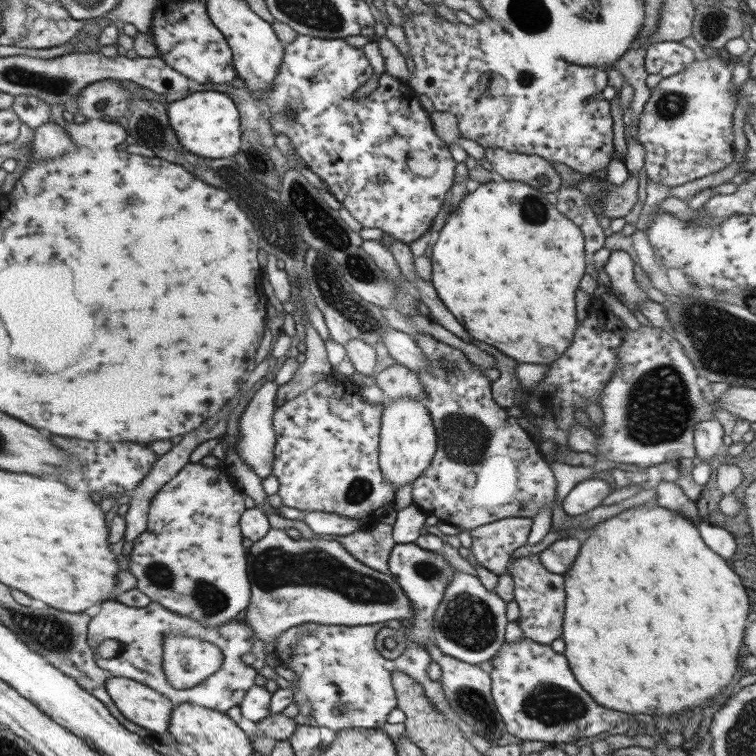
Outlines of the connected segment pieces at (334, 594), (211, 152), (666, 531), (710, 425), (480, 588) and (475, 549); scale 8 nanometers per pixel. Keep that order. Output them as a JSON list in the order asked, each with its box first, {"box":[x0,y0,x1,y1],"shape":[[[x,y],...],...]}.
[{"box":[244,528,414,646],"shape":[[[271,528],[268,534],[253,542],[248,552],[248,576],[251,586],[250,604],[244,610],[244,621],[252,627],[254,636],[271,646],[290,628],[308,622],[336,624],[340,626],[362,626],[392,619],[412,620],[414,606],[410,598],[391,574],[384,574],[366,564],[358,562],[348,550],[336,540],[324,538],[293,539],[280,528]]]},{"box":[166,91,245,158],"shape":[[[200,91],[172,101],[166,107],[168,120],[176,130],[178,140],[188,150],[204,158],[226,158],[234,156],[245,142],[244,134],[240,131],[240,115],[234,101],[218,91]]]},{"box":[562,503,750,714],"shape":[[[654,503],[635,506],[606,518],[594,525],[590,536],[581,542],[580,552],[568,572],[564,572],[566,591],[565,611],[562,626],[562,640],[565,642],[564,657],[568,660],[576,681],[582,689],[599,705],[608,709],[631,714],[684,714],[686,710],[703,705],[714,699],[726,688],[739,670],[739,657],[743,653],[744,634],[749,622],[750,598],[740,576],[728,566],[725,558],[716,554],[701,537],[697,525],[676,510],[664,508]]]},{"box":[694,418,724,462],"shape":[[[712,418],[701,419],[696,424],[694,430],[694,446],[696,450],[696,459],[706,462],[707,459],[712,459],[723,445],[724,430],[722,425],[716,419]]]},{"box":[433,570,506,664],"shape":[[[455,570],[434,614],[433,633],[437,646],[444,654],[461,662],[486,664],[505,642],[506,604],[495,592],[486,590],[477,576]]]},{"box":[468,518,532,577],"shape":[[[504,518],[496,522],[491,522],[484,526],[478,526],[474,530],[468,530],[472,536],[472,546],[470,550],[476,557],[477,562],[490,570],[496,577],[502,576],[508,568],[508,562],[512,559],[513,552],[527,544],[528,534],[532,526],[532,518]]]}]

